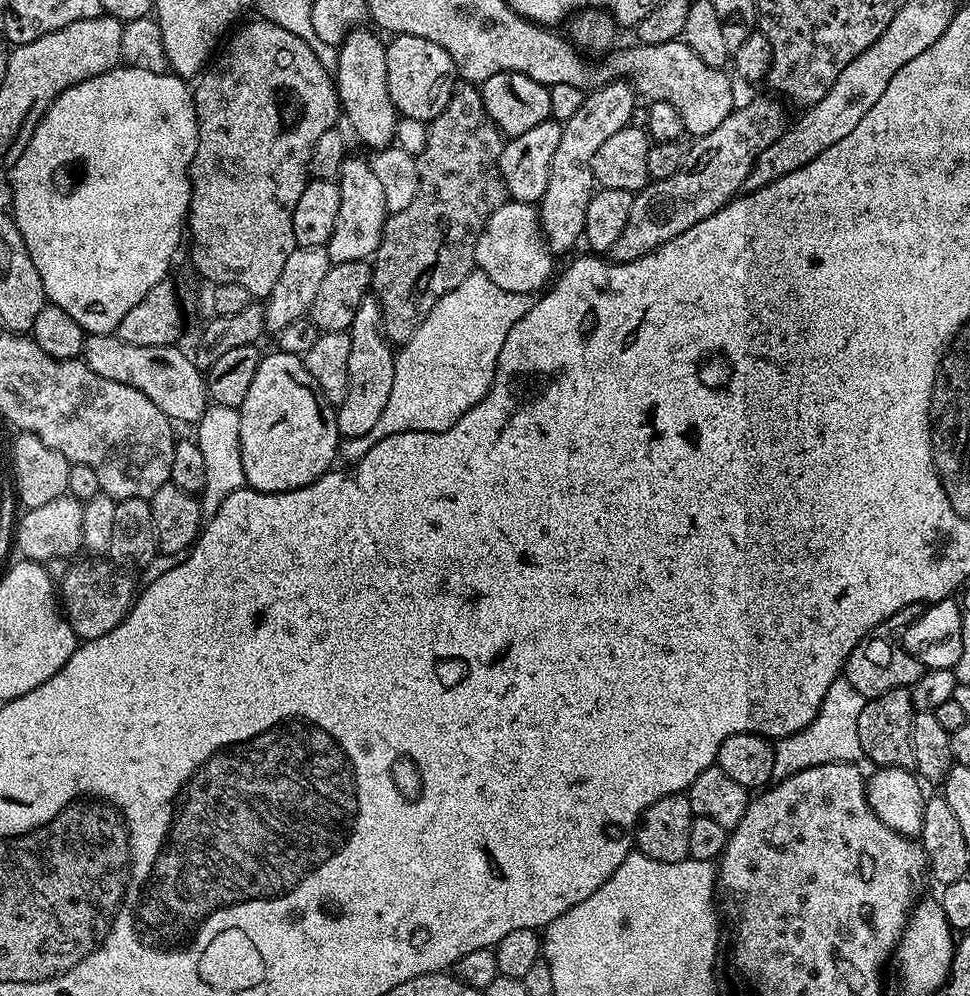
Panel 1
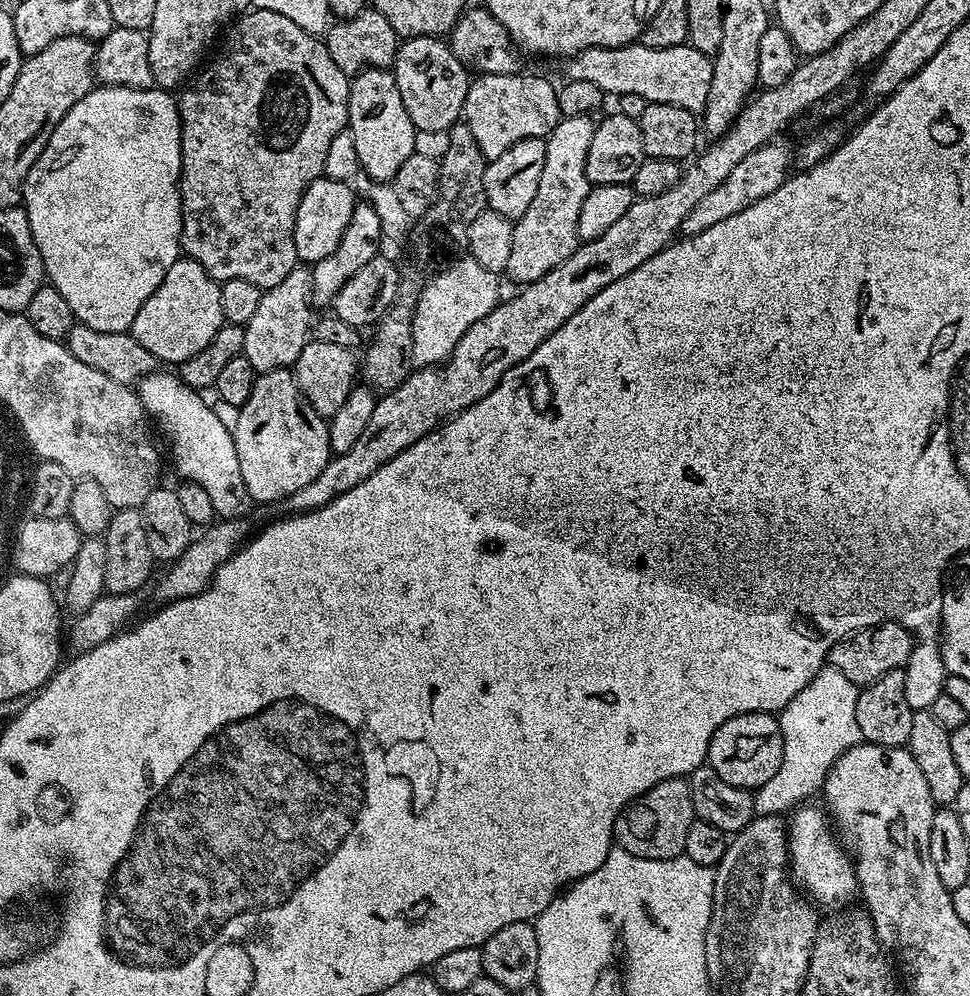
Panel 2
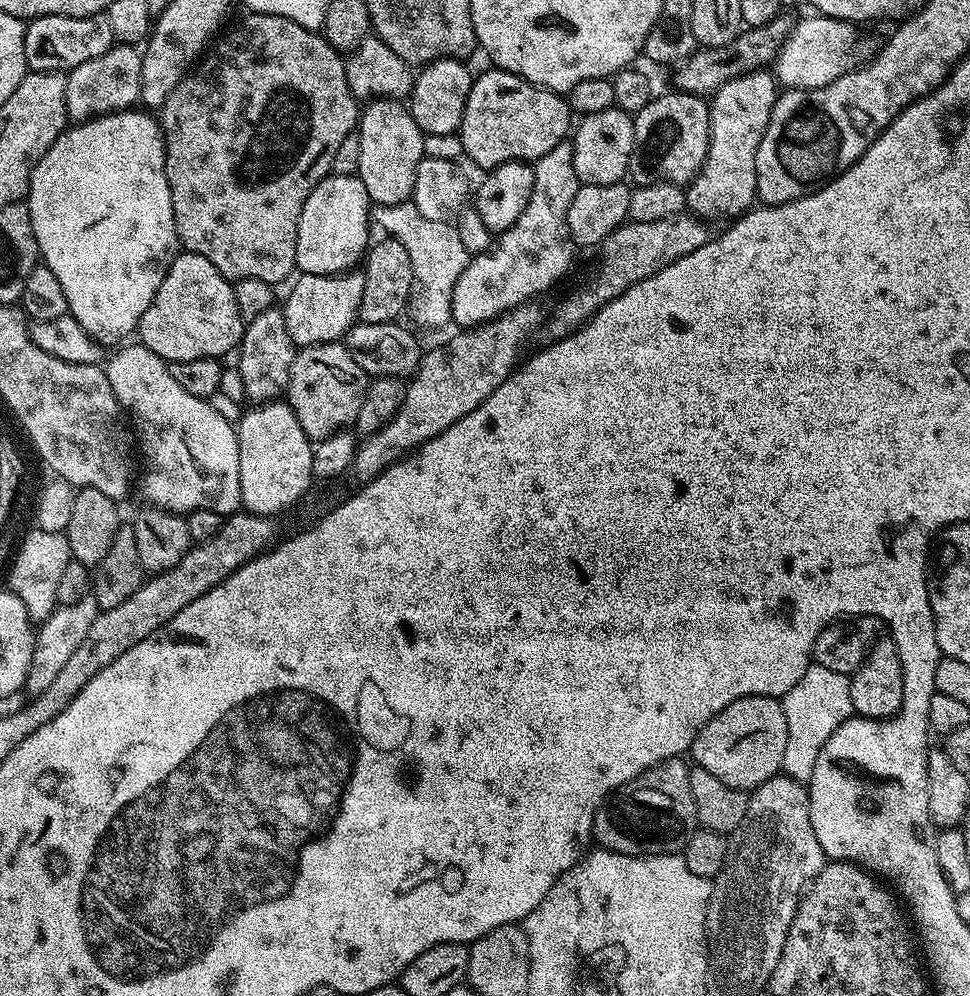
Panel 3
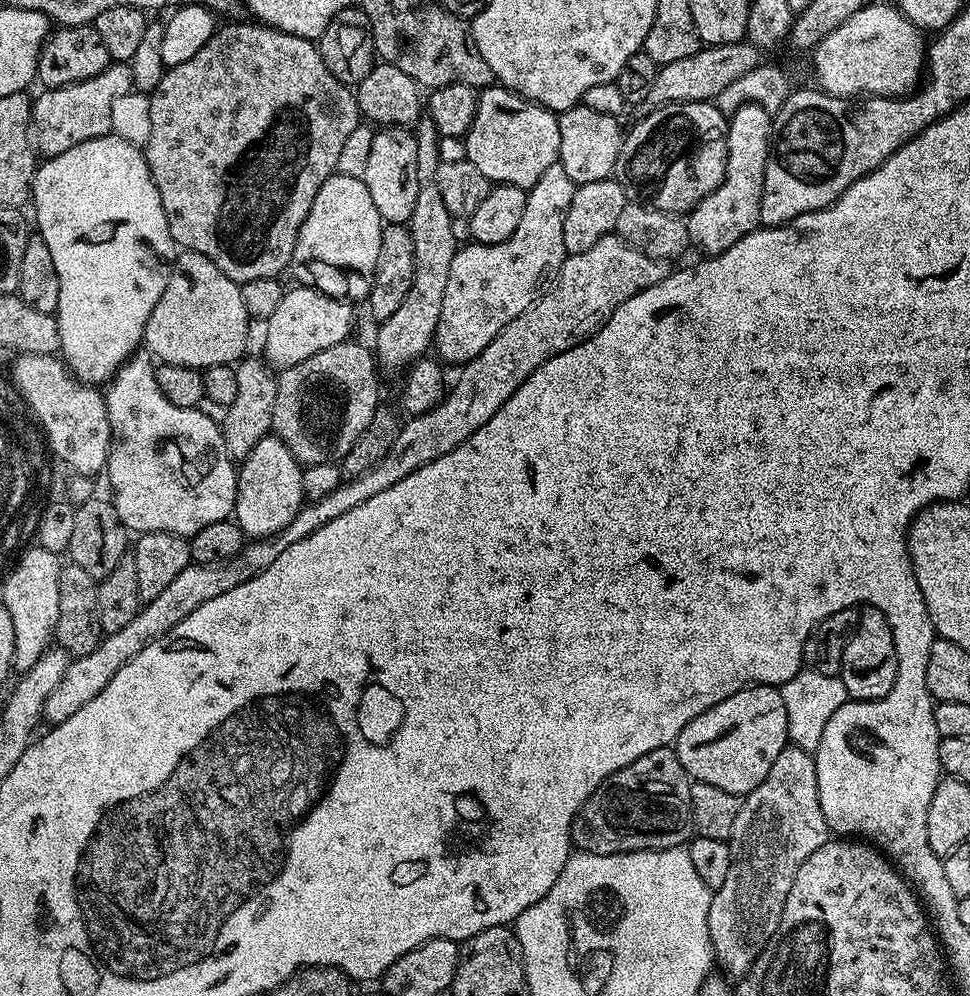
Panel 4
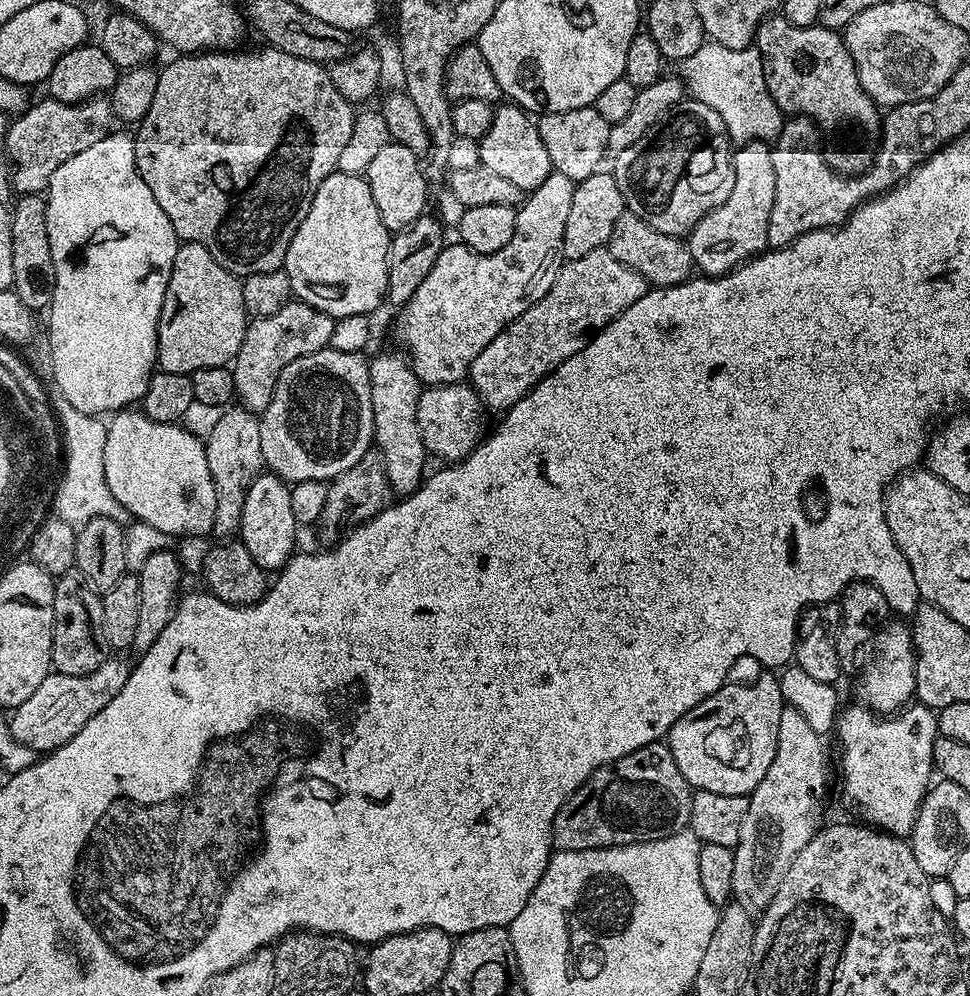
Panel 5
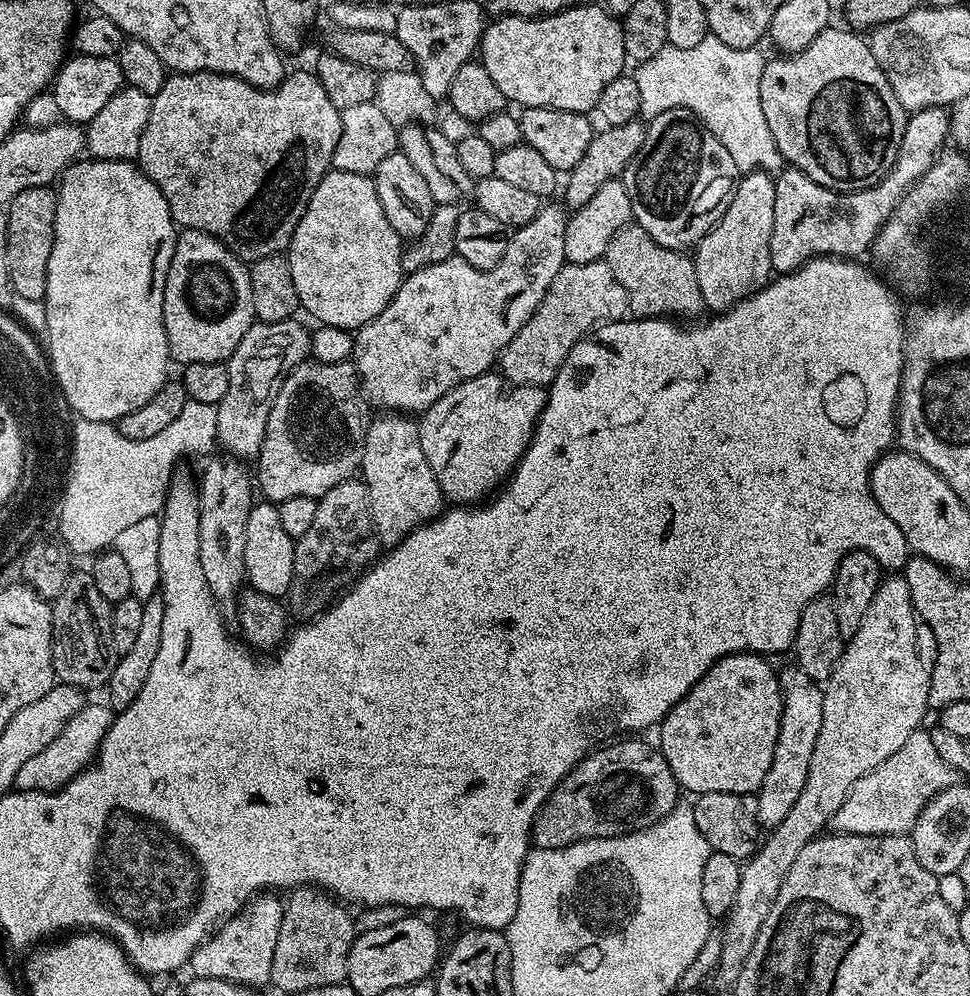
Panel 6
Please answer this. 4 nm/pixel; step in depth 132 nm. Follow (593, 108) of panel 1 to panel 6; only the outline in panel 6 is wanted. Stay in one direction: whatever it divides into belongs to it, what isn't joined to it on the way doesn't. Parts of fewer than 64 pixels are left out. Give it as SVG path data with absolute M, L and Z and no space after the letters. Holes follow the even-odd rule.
M545 203L533 220L526 222L526 226L517 228L511 233L506 246L506 254L502 258L502 262L498 262L498 266L494 266L490 270L478 270L474 266L470 266L470 262L455 255L446 258L446 262L426 266L426 270L409 272L401 279L400 288L386 306L386 310L382 310L382 314L378 314L378 318L374 318L363 324L361 328L355 329L350 359L356 366L360 387L363 388L365 397L373 405L376 403L380 410L391 410L396 414L422 414L427 408L434 406L434 402L438 402L438 398L450 394L450 390L454 390L454 386L458 386L475 376L481 376L499 361L502 350L510 342L510 338L514 338L514 334L518 334L518 330L522 330L522 326L526 326L526 322L532 317L534 310L538 310L550 282L554 282L554 274L558 274L558 270L566 263L564 251L566 250L566 226L568 225L569 213L559 203L557 204Z

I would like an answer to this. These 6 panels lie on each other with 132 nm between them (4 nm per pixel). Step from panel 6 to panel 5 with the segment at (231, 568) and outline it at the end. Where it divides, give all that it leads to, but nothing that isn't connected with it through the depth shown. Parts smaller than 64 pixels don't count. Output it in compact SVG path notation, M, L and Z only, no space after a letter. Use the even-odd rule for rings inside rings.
M228 406L221 411L214 430L203 441L206 461L209 462L210 476L217 494L217 506L211 535L216 538L232 538L240 531L242 502L256 477L264 468L262 458L262 434L257 413L249 412L243 406Z

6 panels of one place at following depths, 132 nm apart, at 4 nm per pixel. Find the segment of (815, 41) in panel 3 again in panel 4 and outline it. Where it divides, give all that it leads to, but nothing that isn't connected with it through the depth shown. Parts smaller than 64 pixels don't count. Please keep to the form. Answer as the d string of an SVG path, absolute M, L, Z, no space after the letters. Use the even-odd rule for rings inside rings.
M869 2L858 14L850 14L834 34L826 34L810 59L816 67L815 83L830 96L907 96L916 91L926 68L926 36L901 14L899 7Z

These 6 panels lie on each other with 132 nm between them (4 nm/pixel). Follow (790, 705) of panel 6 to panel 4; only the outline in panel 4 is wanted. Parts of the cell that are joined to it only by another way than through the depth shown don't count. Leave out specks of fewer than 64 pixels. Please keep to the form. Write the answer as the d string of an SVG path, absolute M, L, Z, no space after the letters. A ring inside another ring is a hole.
M795 746L786 747L782 754L778 754L774 766L770 766L770 774L766 774L759 786L743 797L738 818L734 818L730 870L726 874L726 882L722 882L722 886L712 893L708 915L710 942L715 963L719 967L721 964L729 977L743 978L748 975L753 962L760 957L761 950L778 930L782 906L786 902L786 894L790 894L798 866L802 866L802 862L806 862L806 858L810 858L810 854L814 854L814 850L818 850L818 846L825 844L829 838L830 829L818 802L814 755Z

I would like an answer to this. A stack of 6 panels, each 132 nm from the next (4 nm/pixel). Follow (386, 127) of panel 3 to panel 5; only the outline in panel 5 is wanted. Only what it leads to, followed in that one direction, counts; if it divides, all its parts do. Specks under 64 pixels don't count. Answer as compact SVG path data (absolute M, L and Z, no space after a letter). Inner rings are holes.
M389 142L370 162L366 179L370 194L374 194L374 206L378 206L378 214L389 233L400 232L410 226L410 222L425 215L430 185L421 157L416 156L414 150L406 150L406 146Z

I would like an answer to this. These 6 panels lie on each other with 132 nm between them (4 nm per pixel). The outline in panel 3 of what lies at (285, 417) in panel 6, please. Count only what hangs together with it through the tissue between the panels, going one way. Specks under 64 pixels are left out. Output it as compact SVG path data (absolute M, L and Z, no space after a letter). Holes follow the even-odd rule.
M343 343L301 348L290 366L286 403L294 410L294 418L298 418L308 439L319 442L355 425L369 379L368 373L358 366L358 362L354 362Z

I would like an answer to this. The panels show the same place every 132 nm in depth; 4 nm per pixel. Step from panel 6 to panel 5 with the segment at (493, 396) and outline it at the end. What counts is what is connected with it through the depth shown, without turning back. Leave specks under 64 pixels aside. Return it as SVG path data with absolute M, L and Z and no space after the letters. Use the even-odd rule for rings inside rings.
M467 383L438 384L425 387L418 398L418 430L422 434L425 453L432 455L433 452L434 455L441 456L444 462L464 460L476 449L477 444L485 435L484 415L486 415L486 409L480 402L480 395Z

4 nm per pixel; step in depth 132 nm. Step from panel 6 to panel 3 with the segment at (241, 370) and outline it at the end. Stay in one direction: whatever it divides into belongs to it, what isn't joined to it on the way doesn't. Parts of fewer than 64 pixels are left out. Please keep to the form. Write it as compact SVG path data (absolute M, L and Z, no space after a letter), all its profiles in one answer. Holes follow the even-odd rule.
M349 270L337 276L322 274L300 274L295 277L296 285L288 292L282 303L282 311L286 318L286 330L290 330L290 338L297 349L309 348L315 344L335 344L343 341L344 336L357 323L362 302L362 290L366 290L366 278L363 271Z

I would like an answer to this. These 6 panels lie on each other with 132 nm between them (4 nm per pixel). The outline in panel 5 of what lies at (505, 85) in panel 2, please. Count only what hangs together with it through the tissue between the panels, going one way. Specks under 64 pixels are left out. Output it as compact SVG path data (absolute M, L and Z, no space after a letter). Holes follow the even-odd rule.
M511 102L501 103L493 111L490 130L486 130L480 139L480 163L493 174L514 182L514 186L521 188L525 194L542 186L542 182L546 182L548 175L554 171L550 154L546 154L546 145L542 143L542 134L538 134L536 129L536 120Z

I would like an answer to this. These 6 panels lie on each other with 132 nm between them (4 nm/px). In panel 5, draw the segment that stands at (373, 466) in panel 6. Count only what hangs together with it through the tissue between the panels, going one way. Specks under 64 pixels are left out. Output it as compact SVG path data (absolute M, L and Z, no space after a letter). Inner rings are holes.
M403 351L384 352L368 361L370 370L370 406L374 410L372 434L375 447L386 466L389 489L396 494L415 492L425 479L426 453L418 430L418 398L422 391L420 379L414 374L412 361Z

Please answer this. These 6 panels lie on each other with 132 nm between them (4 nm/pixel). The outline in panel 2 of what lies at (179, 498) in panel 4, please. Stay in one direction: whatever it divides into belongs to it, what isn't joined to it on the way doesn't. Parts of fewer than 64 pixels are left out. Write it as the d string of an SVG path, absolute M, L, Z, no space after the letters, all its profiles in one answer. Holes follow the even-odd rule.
M158 370L139 381L136 393L149 417L164 432L180 478L192 480L206 490L217 517L243 517L244 512L252 506L252 499L238 466L231 429L219 421L215 409L204 402L203 395L197 389L186 386L175 373L162 372Z

